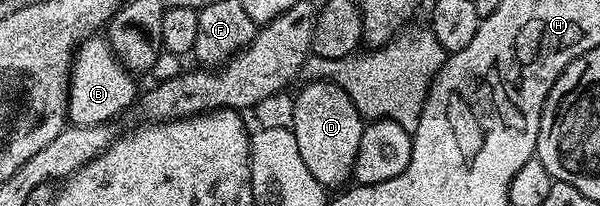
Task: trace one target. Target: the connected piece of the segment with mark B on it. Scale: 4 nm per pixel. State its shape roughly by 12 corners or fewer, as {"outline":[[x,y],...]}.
{"outline":[[107,36],[80,42],[68,78],[68,121],[115,122],[137,78]]}

